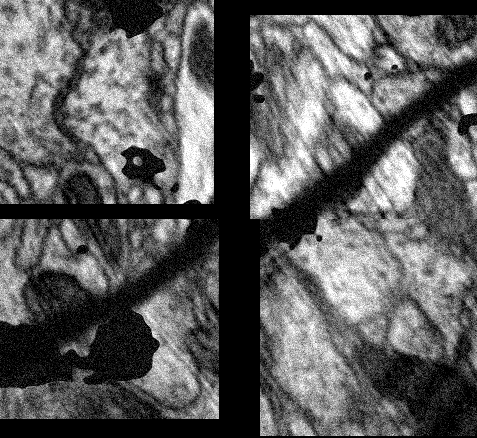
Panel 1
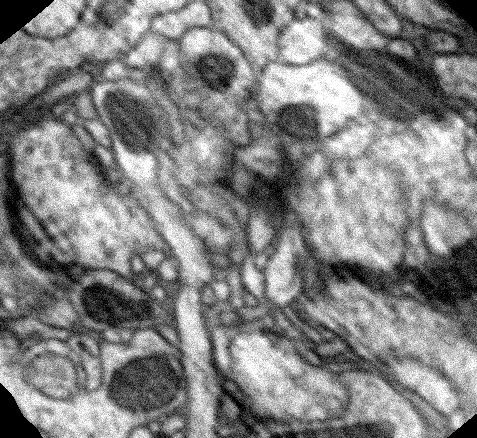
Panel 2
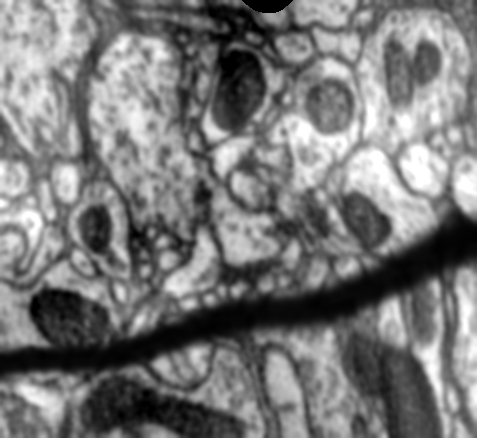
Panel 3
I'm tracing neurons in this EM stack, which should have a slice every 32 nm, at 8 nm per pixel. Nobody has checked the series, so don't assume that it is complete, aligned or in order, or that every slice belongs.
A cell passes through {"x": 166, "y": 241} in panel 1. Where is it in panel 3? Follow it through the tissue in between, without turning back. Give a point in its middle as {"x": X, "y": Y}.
{"x": 169, "y": 261}

